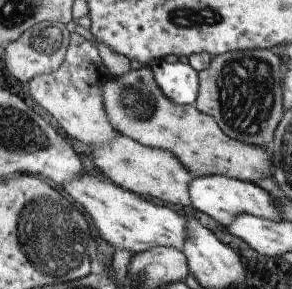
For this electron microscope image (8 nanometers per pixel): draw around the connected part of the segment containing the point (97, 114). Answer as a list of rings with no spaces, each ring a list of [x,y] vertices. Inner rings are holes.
[[[76,31],[70,33],[70,43],[63,64],[51,74],[41,74],[29,81],[29,92],[57,120],[61,128],[77,140],[93,146],[111,143],[119,134],[107,121],[102,102],[103,84],[113,78],[107,73],[99,51],[89,40]]]

